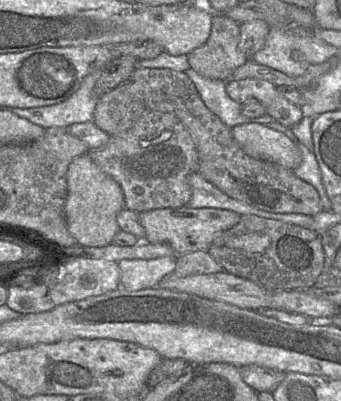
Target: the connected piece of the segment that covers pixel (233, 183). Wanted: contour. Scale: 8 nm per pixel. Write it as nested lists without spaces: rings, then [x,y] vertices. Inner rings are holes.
[[[136,68],[128,80],[99,97],[92,122],[110,135],[122,133],[148,112],[167,112],[174,114],[191,135],[198,152],[198,172],[210,183],[229,197],[254,208],[286,214],[303,214],[315,216],[324,211],[317,190],[309,183],[299,179],[293,170],[268,160],[248,155],[238,144],[228,127],[216,114],[207,108],[202,101],[195,84],[185,72],[167,68]]]

